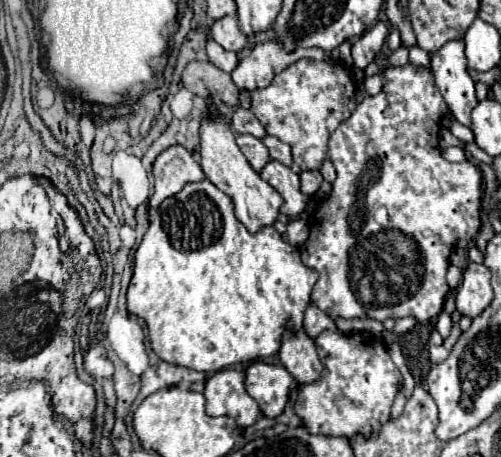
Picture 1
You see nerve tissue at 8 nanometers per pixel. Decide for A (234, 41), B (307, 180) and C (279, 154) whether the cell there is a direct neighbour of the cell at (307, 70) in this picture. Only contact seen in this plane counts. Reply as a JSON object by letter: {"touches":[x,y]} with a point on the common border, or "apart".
{"A":"apart","B":{"touches":[309,169]},"C":{"touches":[284,143]}}

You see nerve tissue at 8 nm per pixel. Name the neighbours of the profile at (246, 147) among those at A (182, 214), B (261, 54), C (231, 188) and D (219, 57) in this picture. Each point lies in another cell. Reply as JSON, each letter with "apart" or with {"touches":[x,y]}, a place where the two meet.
{"A":"apart","B":"apart","C":{"touches":[244,155]},"D":"apart"}

